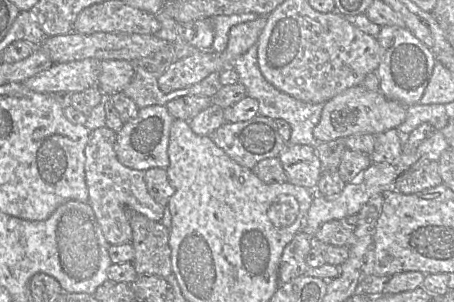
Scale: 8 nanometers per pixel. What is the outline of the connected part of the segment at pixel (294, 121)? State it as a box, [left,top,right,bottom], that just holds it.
[231,44,324,147]

